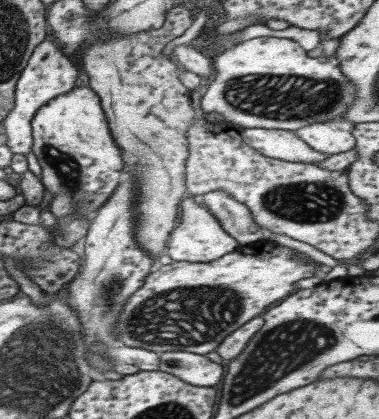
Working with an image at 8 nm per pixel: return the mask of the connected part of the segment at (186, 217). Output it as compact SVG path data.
M184 195L180 200L181 221L173 228L168 235L167 255L176 262L203 262L207 263L231 253L238 244L230 235L219 225L219 222L197 202L196 197Z

